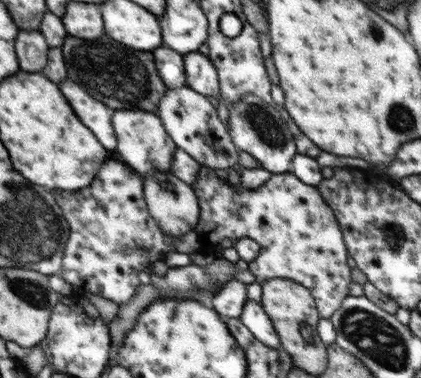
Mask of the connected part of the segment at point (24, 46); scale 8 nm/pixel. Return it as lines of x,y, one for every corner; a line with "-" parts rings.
20,31
16,39
16,55
22,71
40,71
46,65
48,45
36,31

